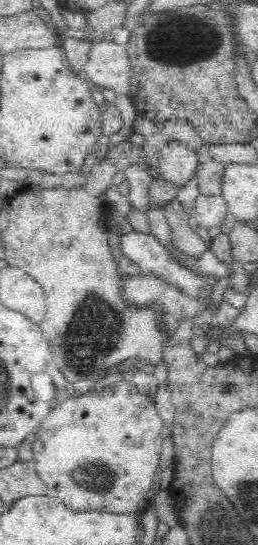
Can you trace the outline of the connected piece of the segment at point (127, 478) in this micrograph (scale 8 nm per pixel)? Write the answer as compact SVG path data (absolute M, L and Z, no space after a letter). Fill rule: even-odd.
M130 379L121 381L111 388L103 388L100 392L89 392L83 396L75 396L60 402L58 406L53 409L41 422L39 428L34 431L34 438L30 442L30 447L33 452L32 467L38 474L38 477L53 490L49 492L51 496L61 498L69 508L73 510L105 510L105 512L115 512L115 514L135 512L139 508L139 504L144 500L148 500L150 494L156 489L156 481L159 475L159 454L161 454L161 444L163 437L161 431L166 426L165 422L159 416L157 407L155 406L154 399L141 394L134 383Z

